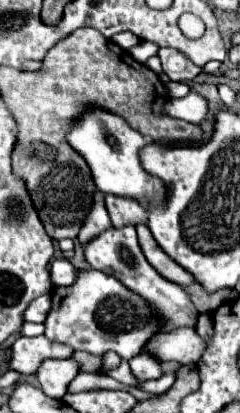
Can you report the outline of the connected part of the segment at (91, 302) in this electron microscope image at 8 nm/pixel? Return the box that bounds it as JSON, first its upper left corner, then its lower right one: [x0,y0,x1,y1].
[45,270,165,360]

